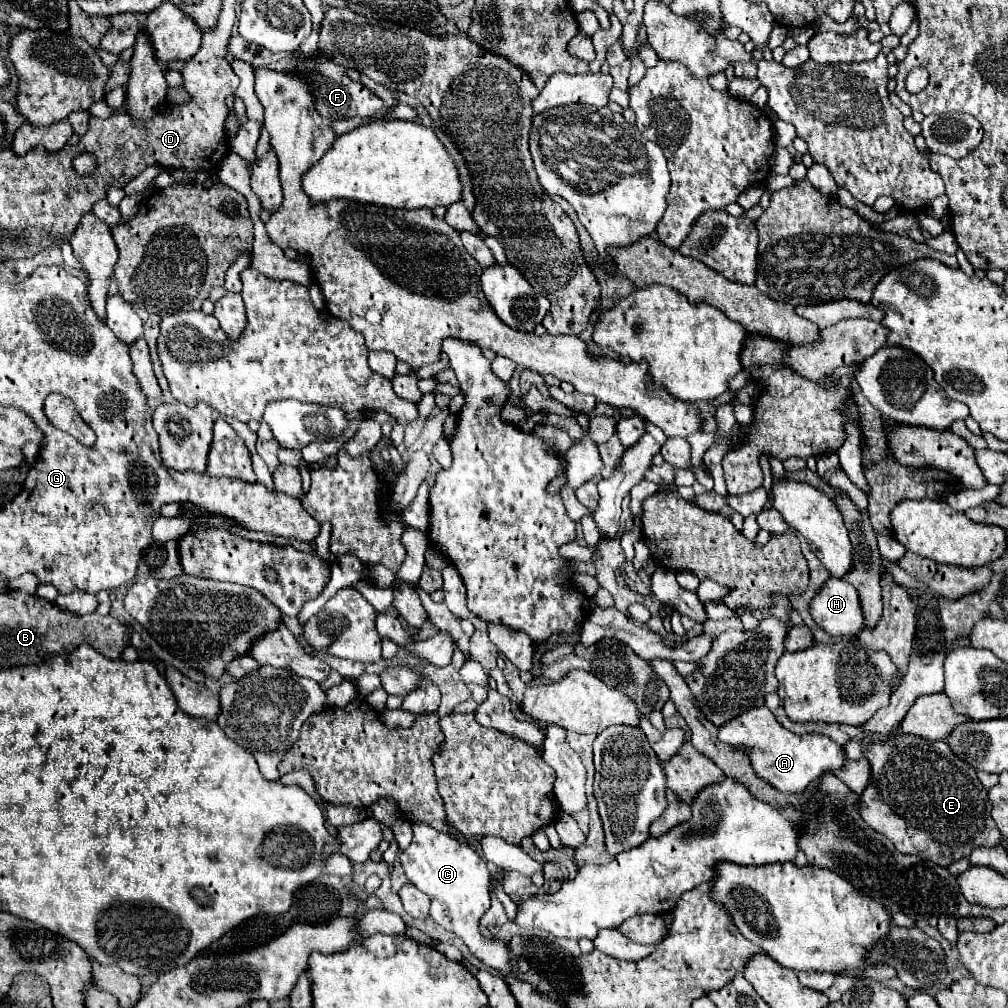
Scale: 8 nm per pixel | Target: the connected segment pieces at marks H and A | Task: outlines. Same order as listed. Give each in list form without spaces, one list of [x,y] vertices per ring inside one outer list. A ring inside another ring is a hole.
[[[829,578],[809,602],[809,612],[817,626],[829,636],[857,634],[861,630],[861,604],[857,604],[857,590],[841,580]]]
[[[765,706],[753,708],[725,722],[719,728],[719,740],[733,748],[741,748],[749,756],[755,774],[785,794],[803,792],[811,780],[819,778],[827,770],[841,768],[845,762],[845,754],[839,744],[833,744],[833,740],[821,734],[797,736],[785,730]]]

